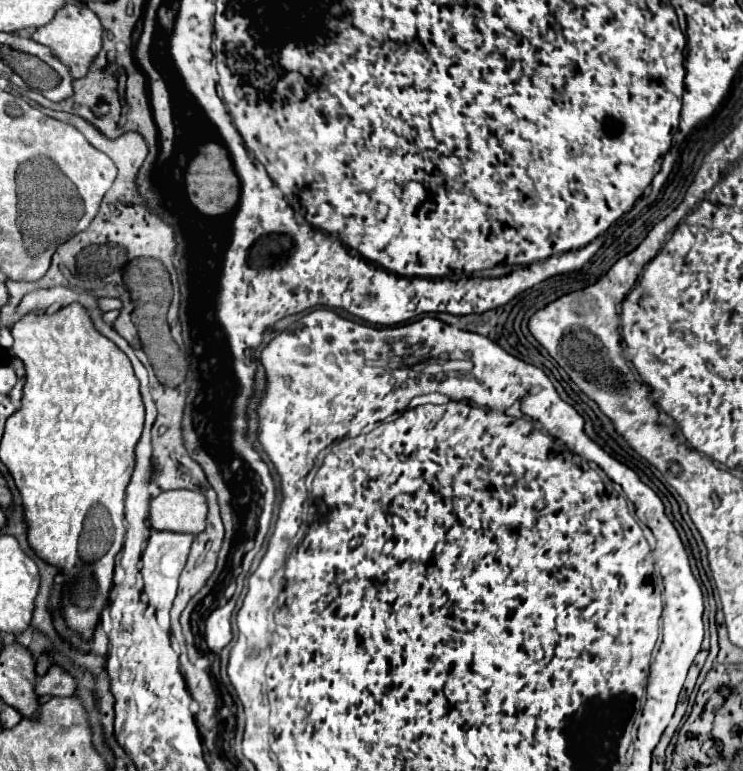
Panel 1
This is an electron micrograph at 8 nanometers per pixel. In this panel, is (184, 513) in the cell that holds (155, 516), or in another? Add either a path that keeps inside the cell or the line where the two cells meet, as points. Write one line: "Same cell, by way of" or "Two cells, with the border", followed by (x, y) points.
Same cell, by way of (170, 513)

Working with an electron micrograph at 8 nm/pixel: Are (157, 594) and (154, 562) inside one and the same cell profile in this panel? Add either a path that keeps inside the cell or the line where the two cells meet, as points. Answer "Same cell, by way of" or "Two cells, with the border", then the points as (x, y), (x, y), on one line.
Same cell, by way of (157, 578)

